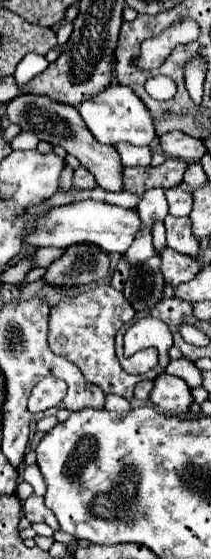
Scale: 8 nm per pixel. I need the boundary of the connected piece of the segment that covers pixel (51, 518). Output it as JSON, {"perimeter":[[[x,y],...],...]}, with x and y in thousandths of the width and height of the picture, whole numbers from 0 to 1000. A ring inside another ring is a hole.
{"perimeter":[[[175,886],[128,889],[118,900],[109,900],[109,921],[118,921],[137,932],[204,932],[204,936],[223,936],[251,950],[280,946],[280,936],[270,936],[261,921],[213,907],[204,889],[175,889]]]}

